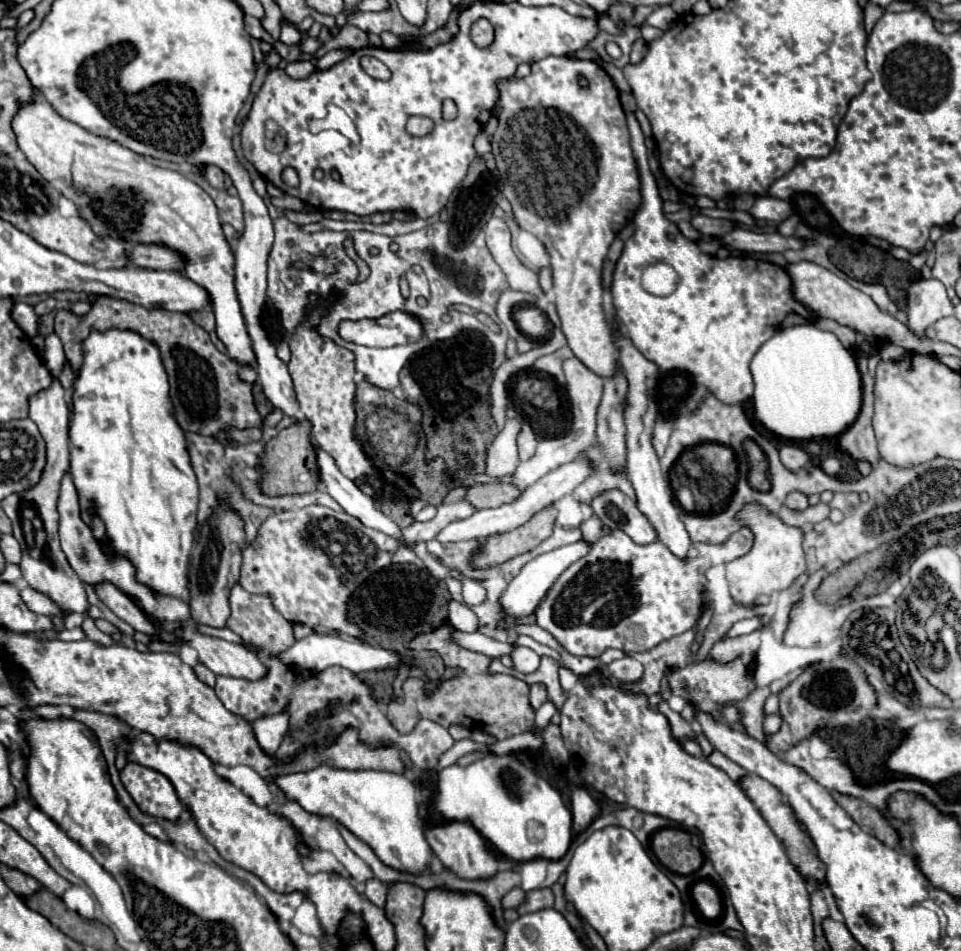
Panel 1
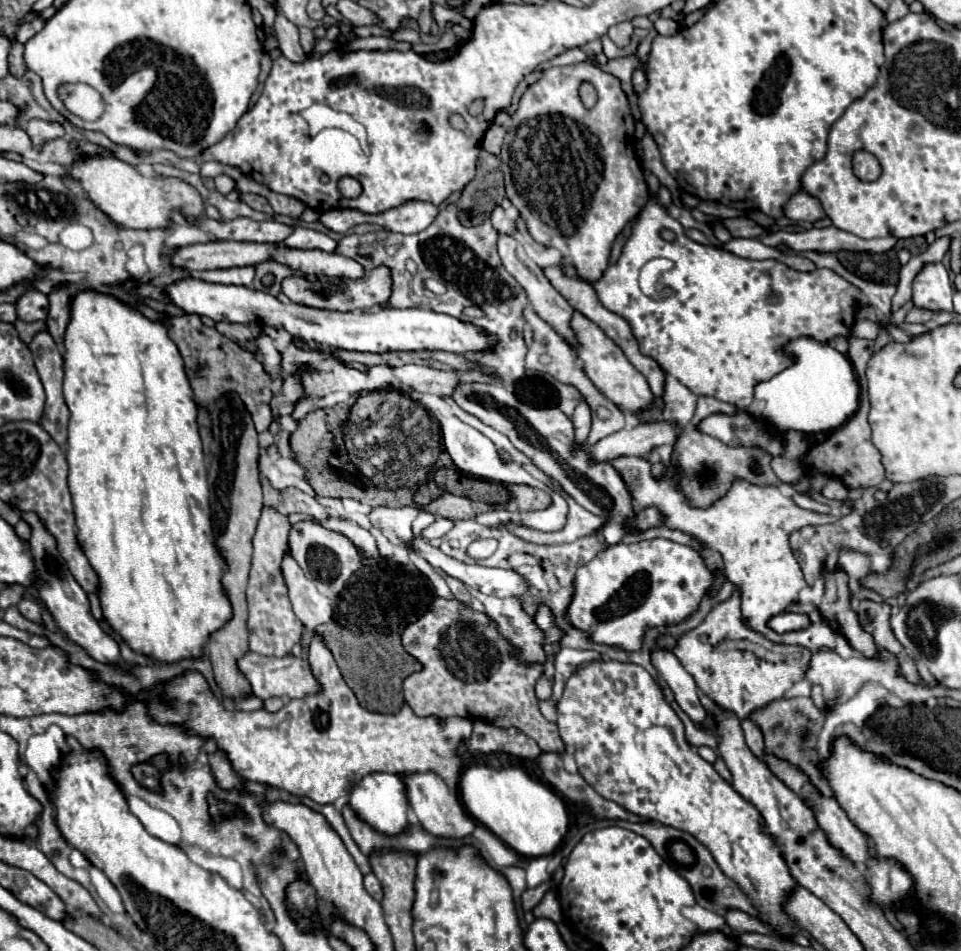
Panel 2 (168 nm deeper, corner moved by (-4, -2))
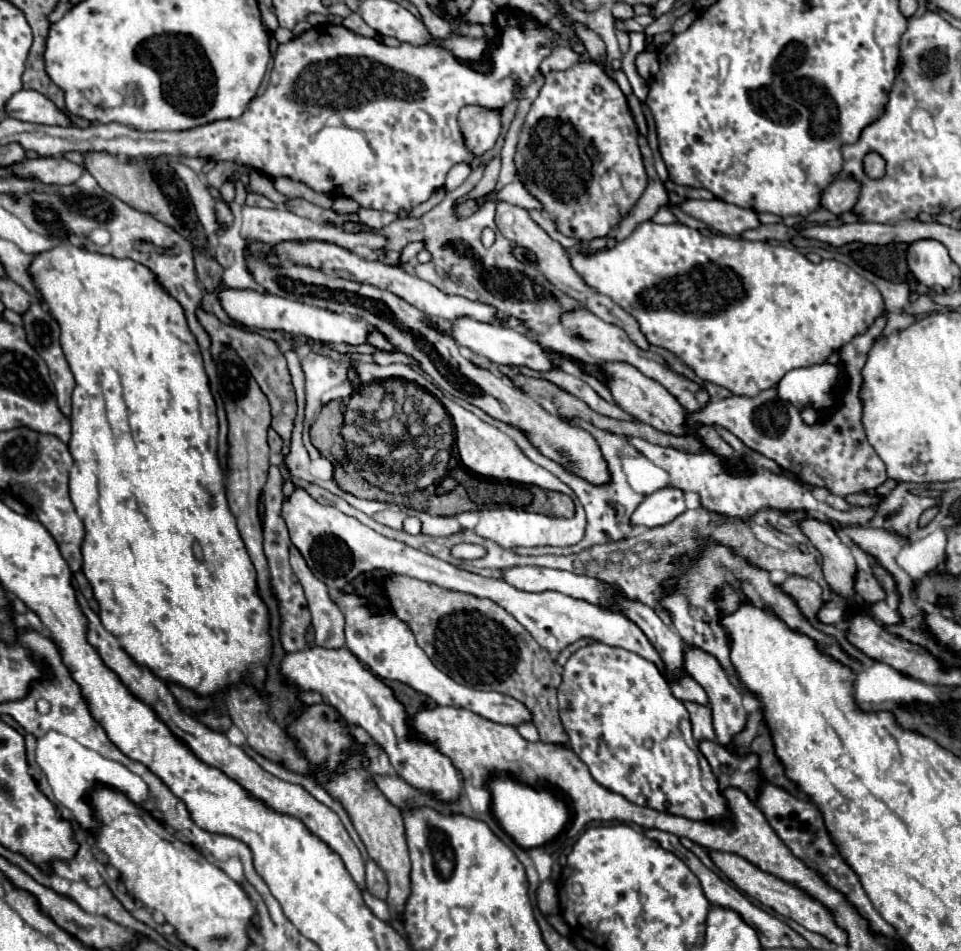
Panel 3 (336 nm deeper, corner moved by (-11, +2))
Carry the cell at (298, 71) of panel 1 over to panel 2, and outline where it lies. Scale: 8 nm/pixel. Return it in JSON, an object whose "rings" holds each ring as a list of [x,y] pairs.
{"rings":[[[277,13],[273,27],[275,27],[275,37],[279,41],[279,49],[287,59],[291,61],[303,61],[303,57],[307,59],[305,51],[299,45],[299,29],[293,23],[289,23],[281,13]]]}

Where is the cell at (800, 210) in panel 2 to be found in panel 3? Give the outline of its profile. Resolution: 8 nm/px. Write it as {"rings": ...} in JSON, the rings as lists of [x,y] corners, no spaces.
{"rings":[[[836,179],[822,191],[820,207],[828,209],[834,215],[840,215],[840,213],[852,211],[856,199],[858,199],[858,183]]]}

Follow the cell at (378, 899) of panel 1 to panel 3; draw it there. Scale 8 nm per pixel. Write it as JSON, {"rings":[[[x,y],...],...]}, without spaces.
{"rings":[[[374,861],[366,863],[366,885],[368,885],[368,891],[374,897],[386,899],[386,895],[388,895],[388,881],[386,881],[384,871]]]}

